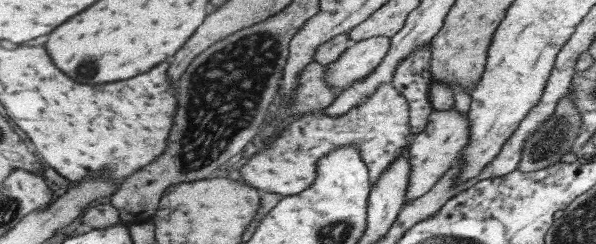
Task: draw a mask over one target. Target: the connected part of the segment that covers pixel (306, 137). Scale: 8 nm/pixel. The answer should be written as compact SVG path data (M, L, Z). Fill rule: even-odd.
M393 83L382 84L370 98L366 98L366 102L354 106L348 114L332 118L321 111L308 113L286 126L268 147L258 147L258 152L257 147L252 147L252 150L256 149L256 154L240 168L240 176L254 188L278 193L283 197L296 196L314 184L319 162L326 154L342 146L356 144L369 166L374 186L400 154L410 150L413 144L410 113L410 103L400 94L400 90Z

